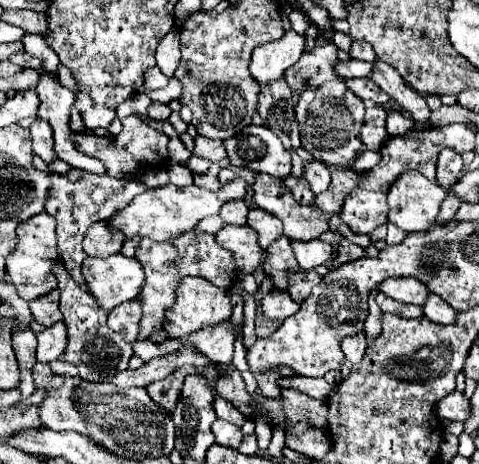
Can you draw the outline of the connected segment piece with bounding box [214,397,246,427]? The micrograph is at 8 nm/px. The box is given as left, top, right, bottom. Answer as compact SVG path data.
M216 397L214 411L216 411L216 417L218 419L224 419L224 421L236 425L236 427L242 427L244 421L246 421L246 415L240 413L228 399L222 399L222 397Z

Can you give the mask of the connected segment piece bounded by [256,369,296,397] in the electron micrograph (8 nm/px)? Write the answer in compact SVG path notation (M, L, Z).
M278 369L278 371L272 371L270 375L260 375L256 381L258 381L258 387L260 387L262 395L266 395L266 397L280 397L282 387L280 387L278 381L282 377L290 377L290 375L296 375L296 373L290 371L290 369Z

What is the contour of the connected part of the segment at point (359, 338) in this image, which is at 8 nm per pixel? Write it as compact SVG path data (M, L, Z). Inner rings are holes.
M362 333L362 335L356 335L356 337L350 337L350 339L344 339L342 345L344 345L342 349L344 349L346 359L348 359L350 363L358 365L358 363L362 361L362 357L364 357L364 349L366 349L364 333Z

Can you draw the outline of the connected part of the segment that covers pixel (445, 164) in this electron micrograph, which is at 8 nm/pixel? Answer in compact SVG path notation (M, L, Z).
M444 149L438 155L438 169L436 169L436 183L440 187L450 189L462 175L462 157L454 149Z

